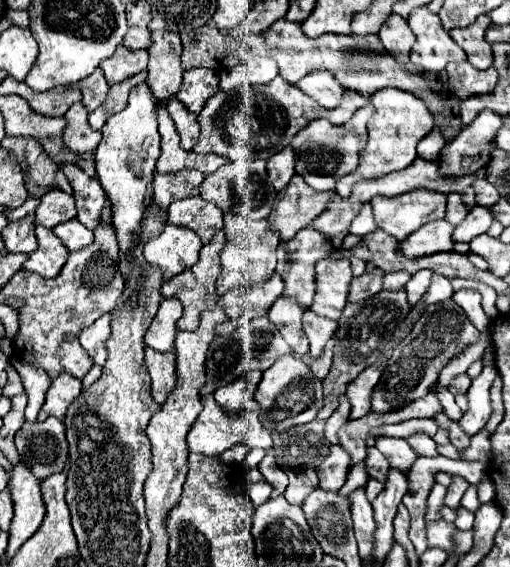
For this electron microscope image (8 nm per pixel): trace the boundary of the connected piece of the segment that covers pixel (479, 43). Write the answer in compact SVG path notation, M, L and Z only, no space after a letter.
M480 16L474 24L466 28L454 28L450 32L456 44L468 54L468 62L478 70L486 70L494 62L492 46L484 40L484 32L488 26L492 26L492 20L488 16Z

